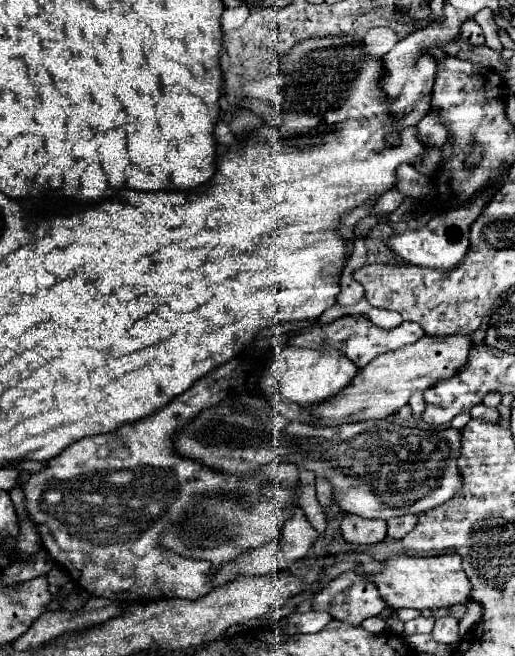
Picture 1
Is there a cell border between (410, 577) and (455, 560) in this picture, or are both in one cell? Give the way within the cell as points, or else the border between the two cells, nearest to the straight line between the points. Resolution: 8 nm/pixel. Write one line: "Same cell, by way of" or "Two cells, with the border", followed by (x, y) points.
Same cell, by way of (431, 575)

